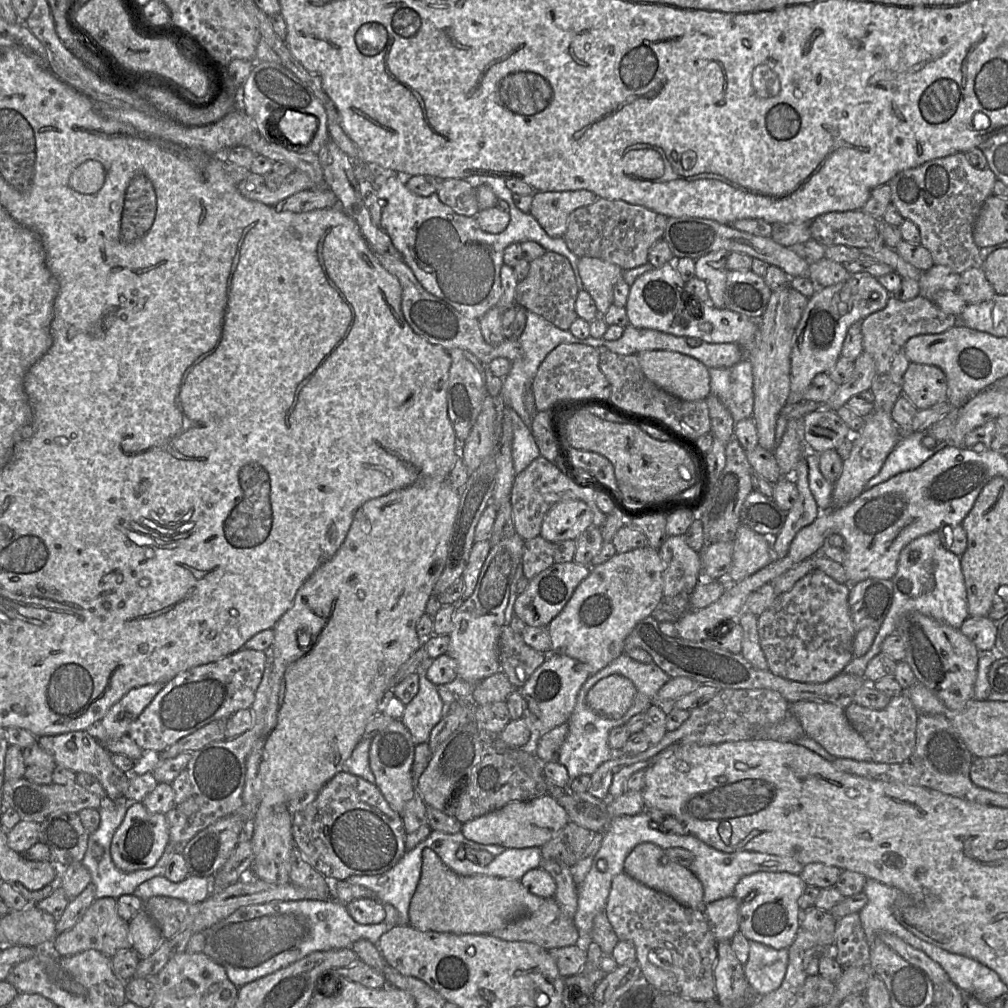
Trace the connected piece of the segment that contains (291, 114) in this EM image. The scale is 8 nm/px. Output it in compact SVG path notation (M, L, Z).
M288 109L280 115L278 126L291 145L306 146L313 138L318 120L312 114Z

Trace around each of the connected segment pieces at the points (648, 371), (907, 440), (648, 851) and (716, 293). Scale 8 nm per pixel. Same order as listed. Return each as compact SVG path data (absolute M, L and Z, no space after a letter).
M667 350L641 351L631 355L636 355L646 378L669 394L686 401L703 400L710 395L709 370L697 359Z
M924 430L902 438L890 452L880 471L867 482L864 490L871 489L901 472L918 468L935 453L952 444L938 442L934 448L928 449L922 444L926 435L928 432Z
M644 842L636 845L624 862L623 872L640 883L662 892L683 906L703 908L704 888L697 876L688 867L669 859L664 849L656 844Z
M718 250L695 260L695 277L706 283L712 304L718 309L725 309L727 255L728 251Z

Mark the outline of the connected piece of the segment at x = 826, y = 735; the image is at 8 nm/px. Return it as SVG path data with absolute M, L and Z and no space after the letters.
M797 701L790 703L789 713L799 720L806 736L823 746L831 755L856 761L873 761L872 751L849 722L845 708L827 702Z

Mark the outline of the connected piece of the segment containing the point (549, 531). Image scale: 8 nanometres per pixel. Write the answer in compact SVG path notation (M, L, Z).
M579 500L557 502L545 514L539 536L553 544L576 540L593 524L594 508Z

